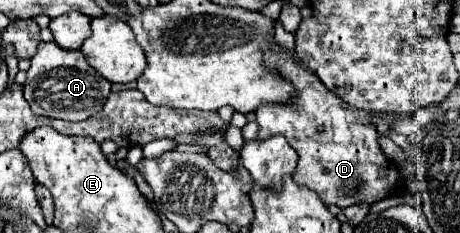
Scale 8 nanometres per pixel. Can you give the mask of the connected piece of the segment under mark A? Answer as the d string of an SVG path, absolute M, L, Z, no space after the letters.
M52 41L52 43L40 43L38 53L32 57L28 79L22 89L24 99L28 101L28 105L36 115L64 121L84 121L88 117L94 117L104 107L110 95L110 81L106 81L102 75L90 69L80 49L64 51Z

